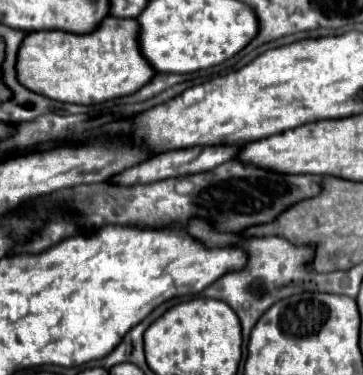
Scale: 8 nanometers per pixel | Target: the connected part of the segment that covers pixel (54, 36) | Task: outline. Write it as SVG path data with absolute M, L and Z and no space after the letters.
M106 16L98 24L98 28L92 30L90 34L70 34L60 30L32 32L22 40L16 60L16 78L24 88L62 104L102 104L106 100L128 96L134 94L138 88L142 88L152 76L154 76L152 68L148 68L148 64L140 60L140 48L136 48L134 18L124 20L124 18Z

